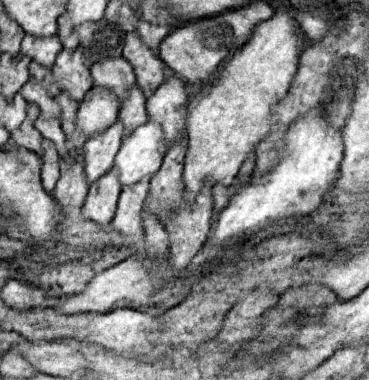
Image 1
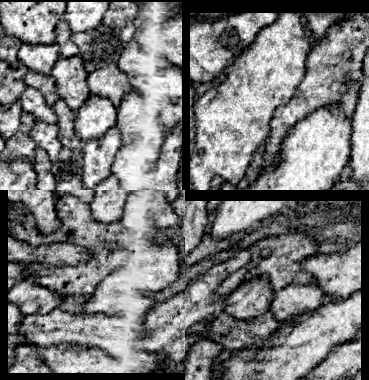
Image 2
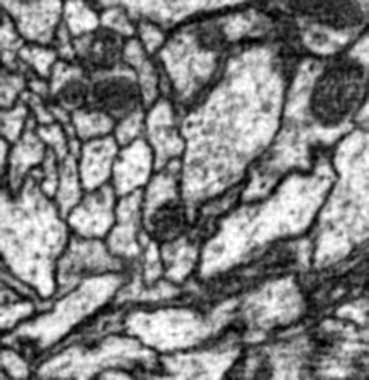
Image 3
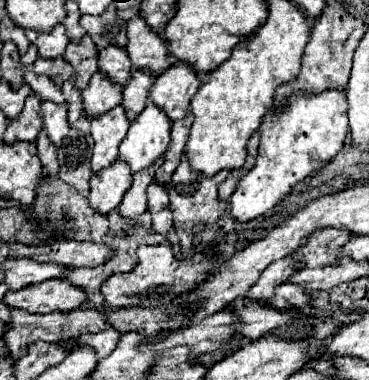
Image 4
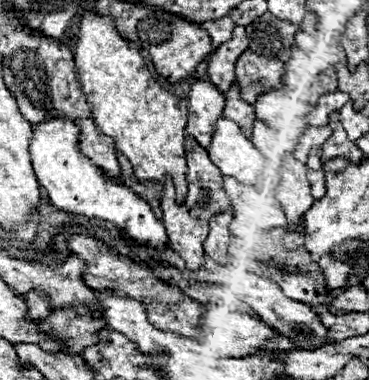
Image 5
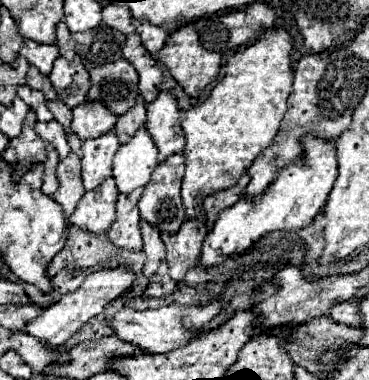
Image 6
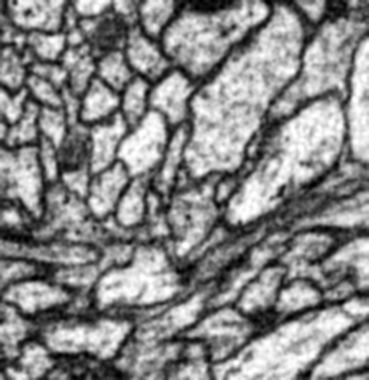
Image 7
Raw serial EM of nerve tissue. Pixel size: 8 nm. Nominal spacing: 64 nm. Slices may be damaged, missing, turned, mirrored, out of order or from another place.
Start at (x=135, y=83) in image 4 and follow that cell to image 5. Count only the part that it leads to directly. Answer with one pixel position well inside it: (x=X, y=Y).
(x=234, y=108)

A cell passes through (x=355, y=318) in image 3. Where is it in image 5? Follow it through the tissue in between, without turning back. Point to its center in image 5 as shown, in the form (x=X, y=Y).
(x=38, y=306)

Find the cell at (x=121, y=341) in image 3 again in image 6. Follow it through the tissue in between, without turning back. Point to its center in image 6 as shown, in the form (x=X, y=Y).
(x=94, y=358)

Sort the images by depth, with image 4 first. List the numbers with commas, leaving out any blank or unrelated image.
4, 7, 2, 1, 5, 6, 3

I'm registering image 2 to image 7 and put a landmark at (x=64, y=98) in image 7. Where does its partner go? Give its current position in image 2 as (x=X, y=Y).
(x=60, y=109)

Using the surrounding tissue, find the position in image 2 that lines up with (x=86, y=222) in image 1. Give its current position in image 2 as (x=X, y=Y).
(x=92, y=224)

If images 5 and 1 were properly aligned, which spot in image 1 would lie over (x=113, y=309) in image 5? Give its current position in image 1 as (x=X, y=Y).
(x=257, y=315)

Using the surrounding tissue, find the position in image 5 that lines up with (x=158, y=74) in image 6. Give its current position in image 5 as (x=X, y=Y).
(x=212, y=68)

